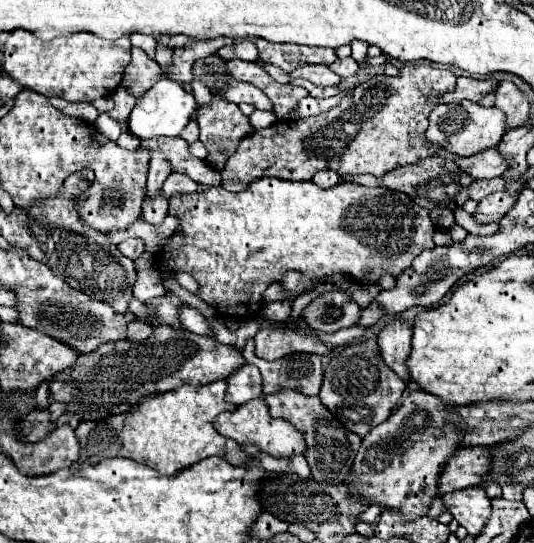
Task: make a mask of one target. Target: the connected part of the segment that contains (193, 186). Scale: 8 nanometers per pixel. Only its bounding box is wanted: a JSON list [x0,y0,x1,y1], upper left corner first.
[163,173,199,199]

